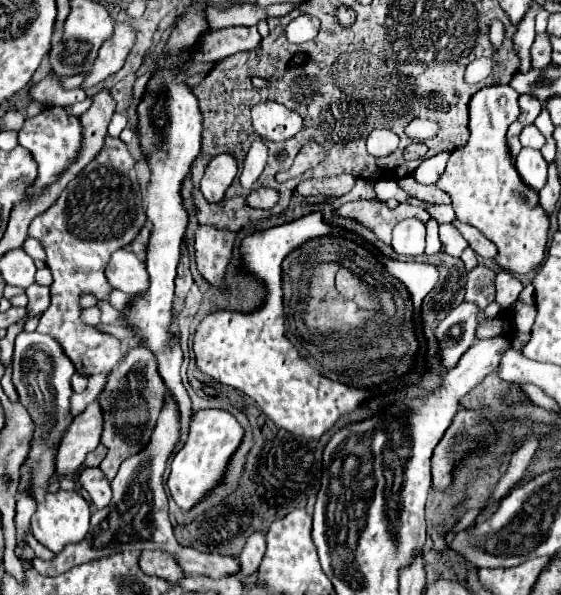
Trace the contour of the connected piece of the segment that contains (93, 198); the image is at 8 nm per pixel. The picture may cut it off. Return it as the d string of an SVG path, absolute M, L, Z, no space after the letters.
M106 137L102 151L66 185L58 201L48 211L40 213L28 227L28 235L38 239L46 251L46 265L54 279L50 285L52 303L40 317L36 331L52 335L64 347L76 371L86 377L110 371L122 357L120 339L82 323L80 297L90 293L102 301L110 299L112 287L104 275L110 255L130 247L146 223L134 165L136 161L128 147L120 139Z

